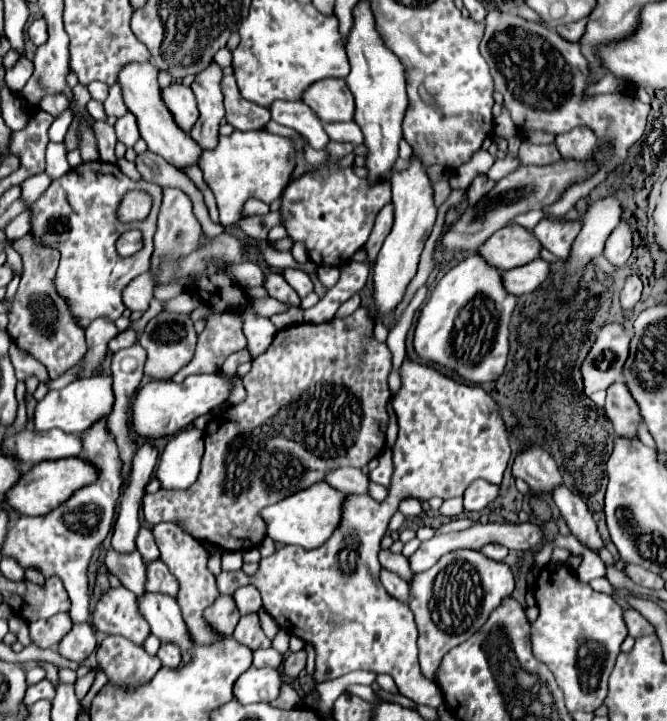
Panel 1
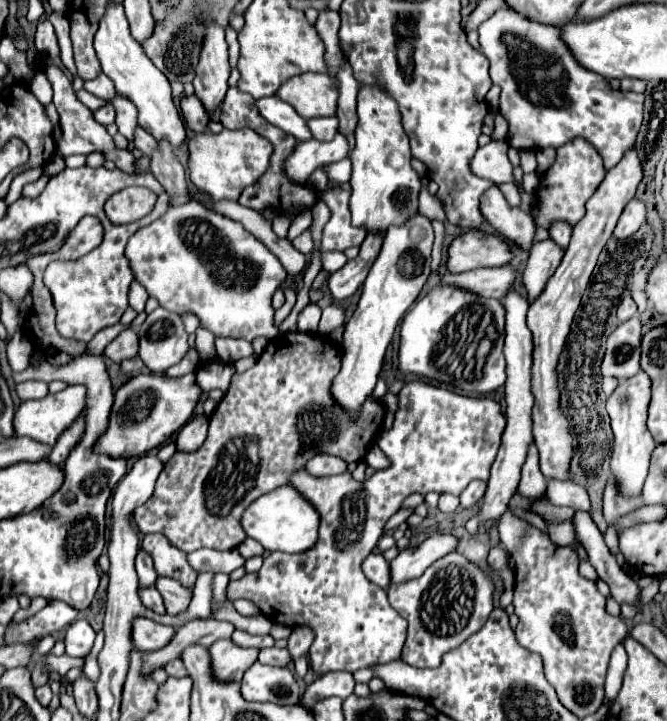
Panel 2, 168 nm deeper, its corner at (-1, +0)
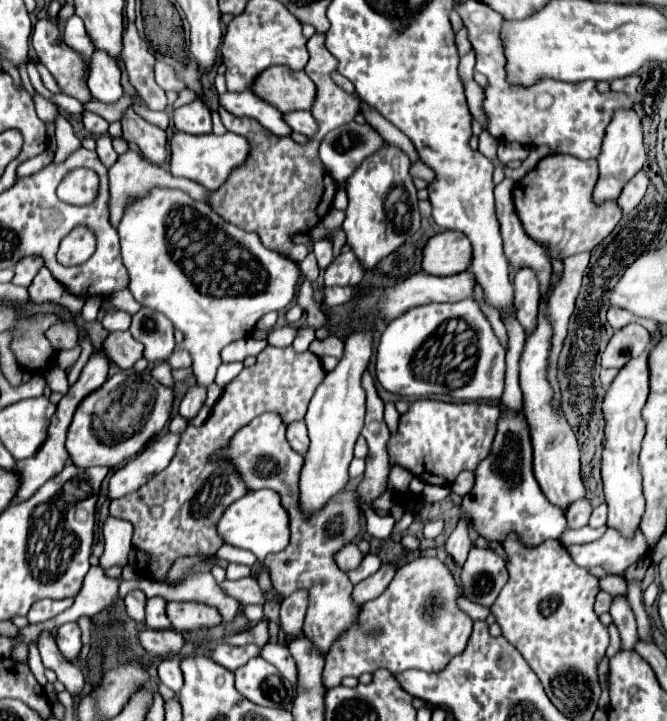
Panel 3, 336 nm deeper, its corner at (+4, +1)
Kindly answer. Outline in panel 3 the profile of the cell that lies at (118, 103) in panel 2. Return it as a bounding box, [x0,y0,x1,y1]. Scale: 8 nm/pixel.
[88,50,124,102]

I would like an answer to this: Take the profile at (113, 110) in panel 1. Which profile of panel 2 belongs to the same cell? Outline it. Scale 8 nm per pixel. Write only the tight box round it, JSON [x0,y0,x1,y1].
[93,105,115,125]

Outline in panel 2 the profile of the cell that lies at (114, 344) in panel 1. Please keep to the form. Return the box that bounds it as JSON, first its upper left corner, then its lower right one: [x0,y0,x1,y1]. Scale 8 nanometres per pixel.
[103,329,139,363]

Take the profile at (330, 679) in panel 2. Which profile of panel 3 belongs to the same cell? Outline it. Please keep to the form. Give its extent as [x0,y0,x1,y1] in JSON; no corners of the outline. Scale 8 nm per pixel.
[322,556,472,688]

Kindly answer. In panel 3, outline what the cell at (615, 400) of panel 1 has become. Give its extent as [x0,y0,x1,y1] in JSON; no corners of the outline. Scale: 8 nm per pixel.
[602,352,648,536]

